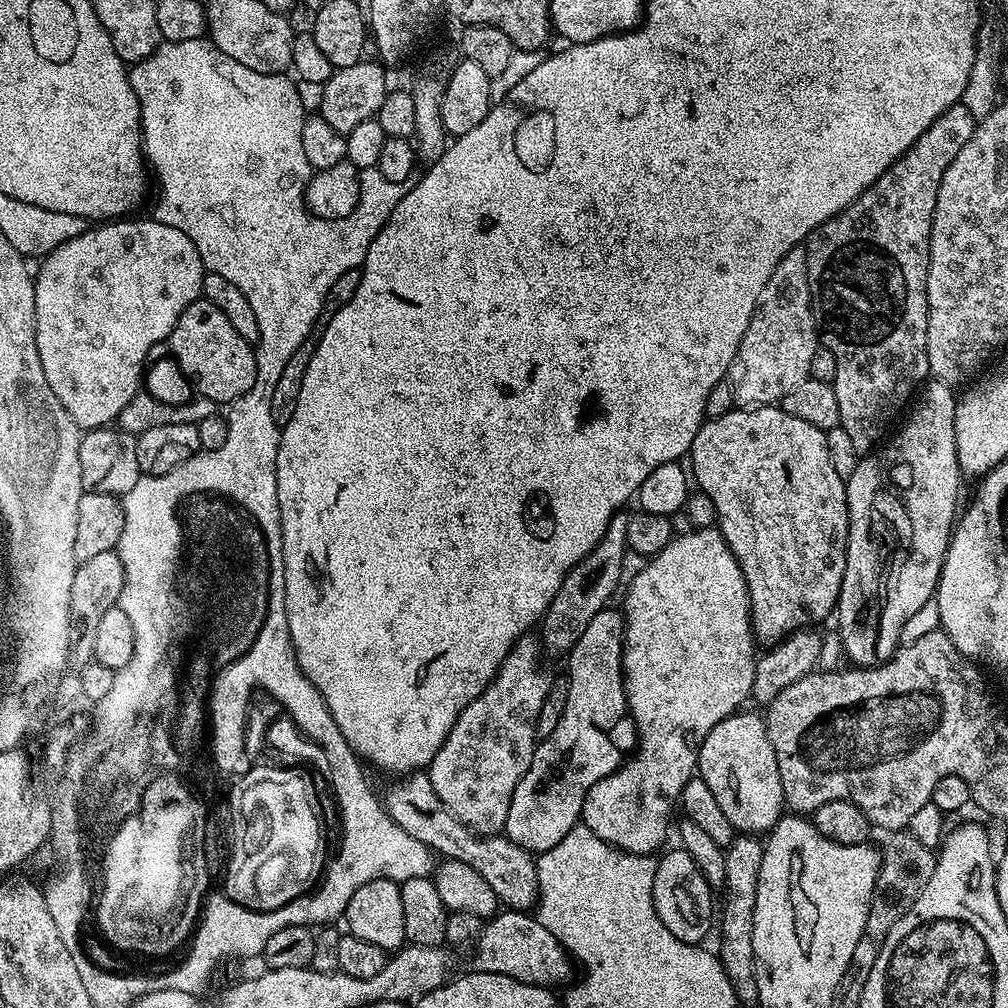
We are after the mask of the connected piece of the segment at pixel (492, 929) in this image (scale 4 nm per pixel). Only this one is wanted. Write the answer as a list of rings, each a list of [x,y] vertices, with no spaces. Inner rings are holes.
[[[524,910],[497,911],[481,927],[474,951],[476,953],[472,956],[471,967],[475,971],[506,974],[506,978],[536,984],[540,988],[552,990],[557,987],[555,984],[567,985],[574,976],[574,961],[567,950],[550,934],[550,930],[546,930],[546,926],[542,926],[535,915]]]

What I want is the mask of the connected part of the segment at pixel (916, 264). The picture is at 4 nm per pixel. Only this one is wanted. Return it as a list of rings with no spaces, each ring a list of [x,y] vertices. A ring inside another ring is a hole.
[[[962,103],[945,110],[922,134],[922,138],[918,138],[916,145],[908,149],[902,158],[898,158],[894,161],[894,163],[881,174],[876,184],[871,184],[853,204],[846,206],[846,210],[842,210],[837,216],[830,218],[822,226],[815,228],[806,241],[804,253],[808,259],[808,285],[810,286],[810,294],[812,295],[812,316],[816,319],[816,331],[818,333],[819,343],[826,350],[830,350],[830,354],[834,354],[834,362],[838,362],[838,374],[834,378],[832,389],[834,390],[834,394],[838,394],[840,427],[846,430],[846,434],[850,438],[854,450],[858,453],[871,453],[873,449],[889,435],[888,427],[890,427],[892,423],[894,423],[893,425],[897,423],[896,415],[898,415],[904,407],[906,407],[905,409],[909,407],[914,393],[929,379],[926,278],[928,277],[928,263],[930,262],[930,234],[932,233],[932,219],[936,213],[938,186],[942,186],[942,174],[946,174],[946,166],[950,166],[950,162],[954,162],[954,157],[958,154],[958,150],[962,150],[962,146],[966,146],[966,142],[970,142],[977,123],[978,119],[976,115]]]

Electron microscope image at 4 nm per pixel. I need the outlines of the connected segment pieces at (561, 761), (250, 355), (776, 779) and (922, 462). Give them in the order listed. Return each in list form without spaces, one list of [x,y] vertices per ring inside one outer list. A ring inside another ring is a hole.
[[[615,607],[602,609],[594,618],[590,618],[586,631],[578,642],[566,654],[568,660],[568,693],[566,706],[562,710],[562,718],[558,718],[558,726],[554,726],[554,734],[543,737],[536,745],[536,753],[532,755],[526,774],[518,782],[514,790],[514,798],[510,798],[510,814],[506,818],[503,835],[513,844],[527,852],[539,854],[558,846],[570,830],[581,823],[580,811],[584,805],[590,786],[594,786],[611,772],[615,772],[622,763],[620,748],[612,741],[608,732],[616,732],[623,726],[625,720],[624,740],[635,745],[638,737],[636,725],[626,721],[629,719],[628,699],[624,693],[624,617]]]
[[[195,300],[180,311],[178,322],[166,341],[166,348],[199,395],[217,402],[231,402],[254,386],[256,354],[253,345],[242,338],[234,326],[230,326],[230,318],[226,318],[226,314],[222,314],[222,310],[209,300]]]
[[[744,711],[727,716],[722,722],[718,722],[718,726],[714,726],[714,730],[710,730],[710,734],[706,734],[700,747],[698,776],[706,782],[706,786],[710,786],[718,806],[722,806],[726,818],[730,818],[737,833],[767,834],[786,812],[782,778],[778,774],[778,758],[774,754],[774,746],[770,746],[765,717]]]
[[[933,379],[923,385],[914,407],[911,409],[912,417],[899,425],[900,433],[896,437],[893,435],[883,446],[877,447],[871,454],[865,455],[858,462],[854,474],[846,481],[848,490],[848,548],[846,549],[846,570],[844,571],[844,581],[840,587],[840,597],[836,603],[834,621],[840,627],[840,644],[844,647],[844,652],[849,656],[851,663],[858,668],[874,668],[877,664],[884,664],[896,655],[901,647],[900,631],[902,626],[920,609],[926,606],[926,602],[933,599],[936,594],[936,583],[940,580],[940,571],[944,565],[944,559],[948,553],[948,543],[952,541],[952,530],[958,519],[958,507],[956,503],[960,500],[960,480],[962,473],[958,466],[958,450],[956,449],[956,439],[954,438],[954,414],[956,413],[957,393],[949,385],[941,380]]]

